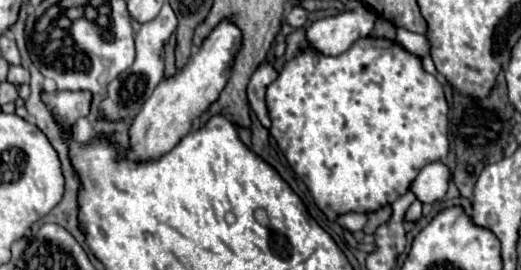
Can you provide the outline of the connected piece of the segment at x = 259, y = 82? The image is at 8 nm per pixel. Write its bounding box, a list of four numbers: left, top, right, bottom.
[248,64,278,128]

